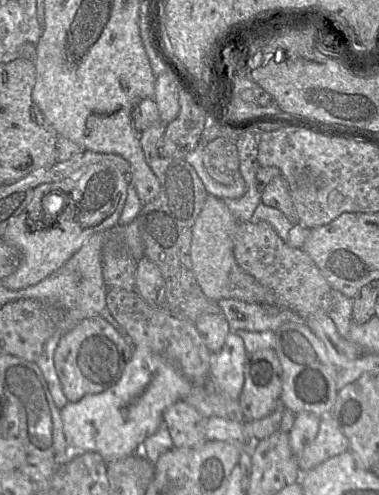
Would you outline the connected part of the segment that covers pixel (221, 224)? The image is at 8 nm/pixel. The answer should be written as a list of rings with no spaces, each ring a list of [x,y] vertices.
[[[208,194],[192,229],[190,256],[197,283],[211,300],[238,299],[247,303],[275,305],[276,294],[245,272],[233,253],[234,238],[239,222],[223,199]]]

